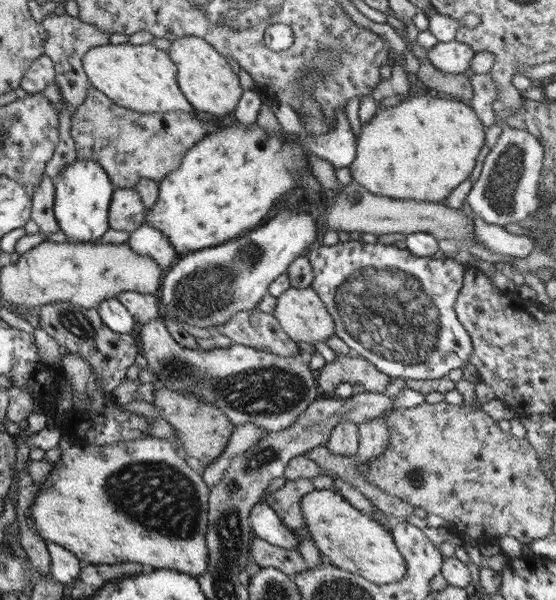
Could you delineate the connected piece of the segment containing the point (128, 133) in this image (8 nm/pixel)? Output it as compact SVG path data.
M90 86L83 103L71 113L69 120L76 160L97 161L117 189L134 188L139 177L160 181L179 166L185 152L206 134L202 118L175 111L139 114L115 105Z

